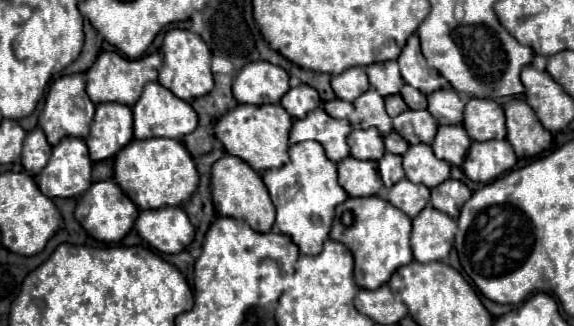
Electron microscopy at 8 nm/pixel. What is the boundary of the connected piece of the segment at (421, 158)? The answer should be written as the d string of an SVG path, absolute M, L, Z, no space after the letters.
M415 144L403 154L403 168L411 182L433 188L449 178L449 164L433 154L429 144Z

